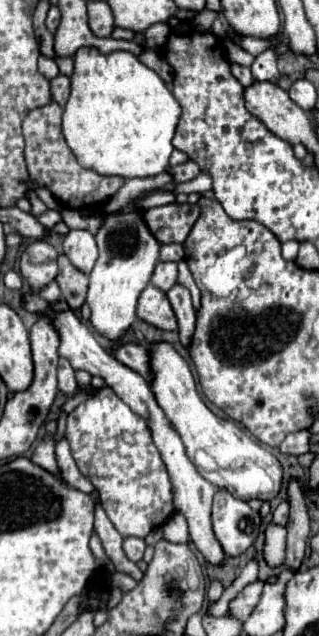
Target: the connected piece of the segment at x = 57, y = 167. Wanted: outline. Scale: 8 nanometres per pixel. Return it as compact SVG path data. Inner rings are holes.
M56 102L36 108L36 110L28 112L28 116L24 118L22 132L24 132L24 140L26 140L24 156L28 162L28 172L36 184L48 188L58 198L58 202L70 210L84 212L90 208L100 208L100 206L104 206L106 200L110 200L118 192L118 188L124 184L124 180L118 176L100 176L88 168L82 168L76 162L72 150L68 148L68 144L62 136L60 120L62 120L62 108Z

